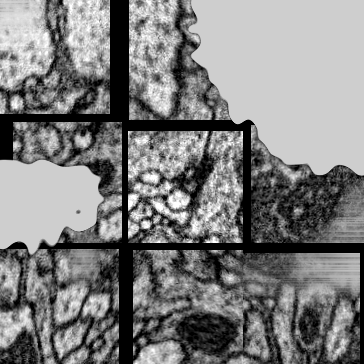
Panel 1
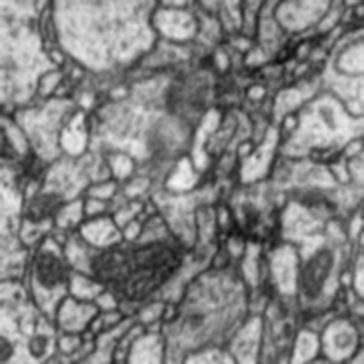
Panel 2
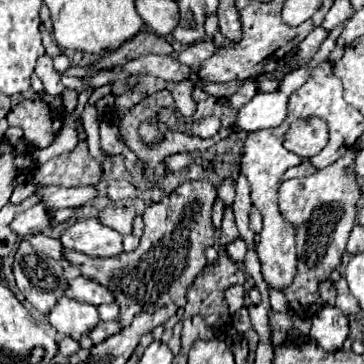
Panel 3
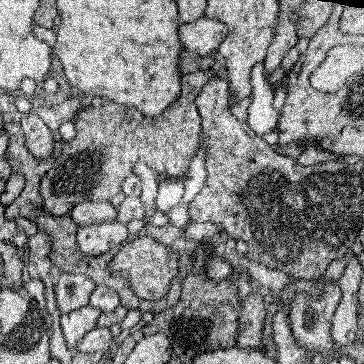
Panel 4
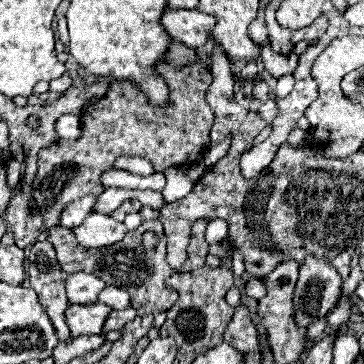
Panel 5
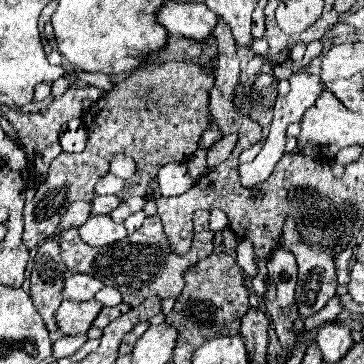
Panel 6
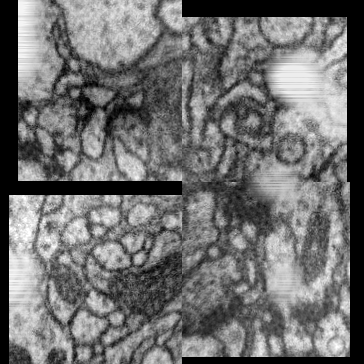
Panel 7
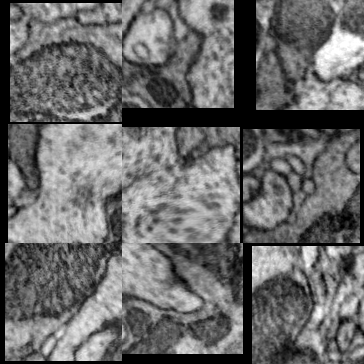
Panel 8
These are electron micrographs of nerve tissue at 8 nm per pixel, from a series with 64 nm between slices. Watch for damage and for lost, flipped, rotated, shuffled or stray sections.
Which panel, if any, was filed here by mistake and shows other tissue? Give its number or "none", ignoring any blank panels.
8

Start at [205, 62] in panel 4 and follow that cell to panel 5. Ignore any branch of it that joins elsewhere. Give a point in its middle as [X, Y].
[180, 54]

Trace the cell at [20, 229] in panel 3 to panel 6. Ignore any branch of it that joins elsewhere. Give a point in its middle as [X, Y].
[77, 214]

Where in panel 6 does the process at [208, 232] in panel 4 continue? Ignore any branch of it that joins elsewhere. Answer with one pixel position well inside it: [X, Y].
[218, 219]

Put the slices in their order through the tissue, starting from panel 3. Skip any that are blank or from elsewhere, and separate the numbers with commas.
3, 7, 2, 6, 5, 1, 4

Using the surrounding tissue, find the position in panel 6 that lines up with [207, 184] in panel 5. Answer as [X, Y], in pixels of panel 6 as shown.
[202, 184]

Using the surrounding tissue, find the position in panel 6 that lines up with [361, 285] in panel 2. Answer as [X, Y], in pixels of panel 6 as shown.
[357, 288]

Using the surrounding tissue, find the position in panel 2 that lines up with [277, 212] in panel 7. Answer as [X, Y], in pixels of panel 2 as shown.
[283, 221]

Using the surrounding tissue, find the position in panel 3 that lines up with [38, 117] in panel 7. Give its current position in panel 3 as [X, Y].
[15, 113]

